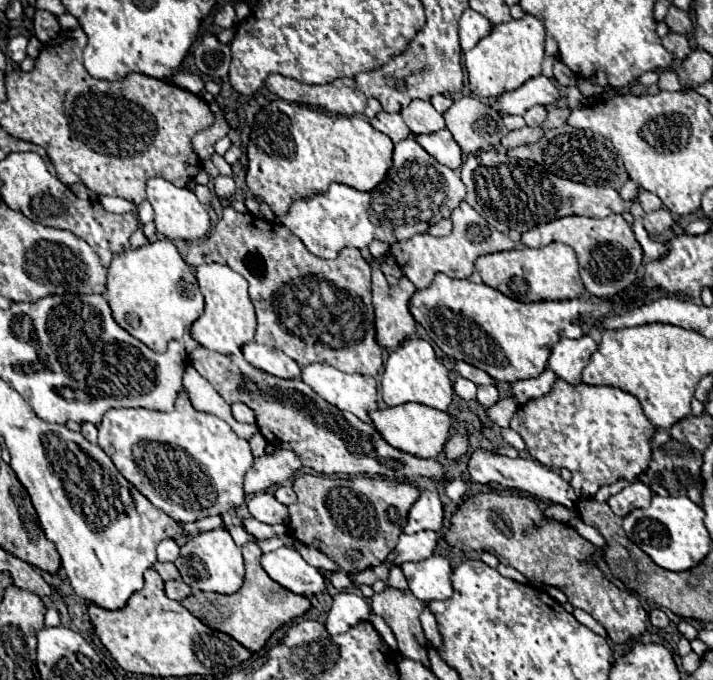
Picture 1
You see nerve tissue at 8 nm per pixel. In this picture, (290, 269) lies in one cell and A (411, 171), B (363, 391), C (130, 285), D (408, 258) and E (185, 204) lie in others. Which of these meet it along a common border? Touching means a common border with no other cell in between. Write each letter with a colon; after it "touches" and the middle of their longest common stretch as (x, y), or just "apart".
A: touches (308, 249)
B: touches (339, 369)
C: touches (187, 262)
D: apart
E: touches (199, 238)

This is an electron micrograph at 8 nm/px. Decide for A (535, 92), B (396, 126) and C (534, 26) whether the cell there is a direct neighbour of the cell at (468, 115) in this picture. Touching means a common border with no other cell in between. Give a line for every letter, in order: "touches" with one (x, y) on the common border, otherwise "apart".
A: touches (493, 108)
B: apart
C: touches (476, 96)

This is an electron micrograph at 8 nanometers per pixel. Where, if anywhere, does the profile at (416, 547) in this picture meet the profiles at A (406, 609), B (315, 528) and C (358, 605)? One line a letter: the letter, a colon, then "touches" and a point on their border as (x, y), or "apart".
A: apart
B: touches (394, 547)
C: apart

